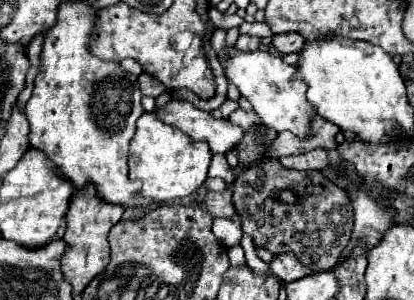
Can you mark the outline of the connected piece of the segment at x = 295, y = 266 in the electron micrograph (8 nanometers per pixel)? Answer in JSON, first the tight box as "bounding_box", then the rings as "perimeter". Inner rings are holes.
{"bounding_box":[270,253,312,283],"perimeter":[[[294,253],[274,255],[274,259],[270,261],[270,271],[272,271],[276,277],[280,277],[284,283],[302,279],[302,277],[306,277],[306,275],[312,273],[310,267],[302,265]]]}

